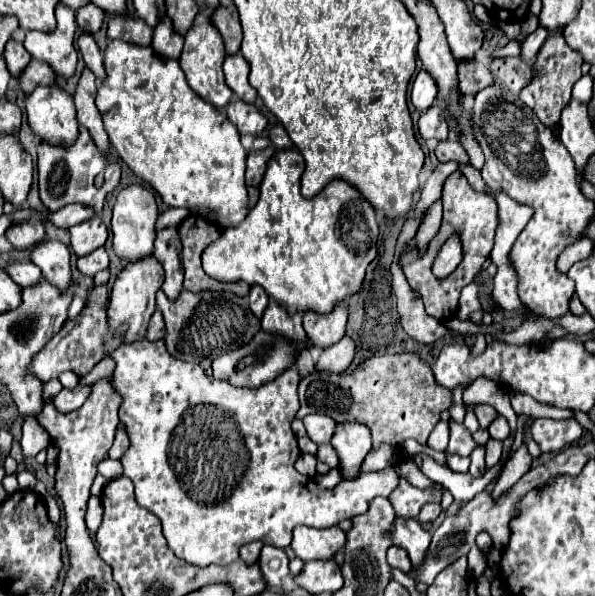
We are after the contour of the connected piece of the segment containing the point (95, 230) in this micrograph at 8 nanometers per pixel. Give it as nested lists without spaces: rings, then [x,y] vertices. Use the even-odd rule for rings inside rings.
[[[98,216],[72,226],[70,234],[72,234],[72,250],[76,256],[86,256],[94,252],[96,248],[104,246],[108,238],[108,230]]]

